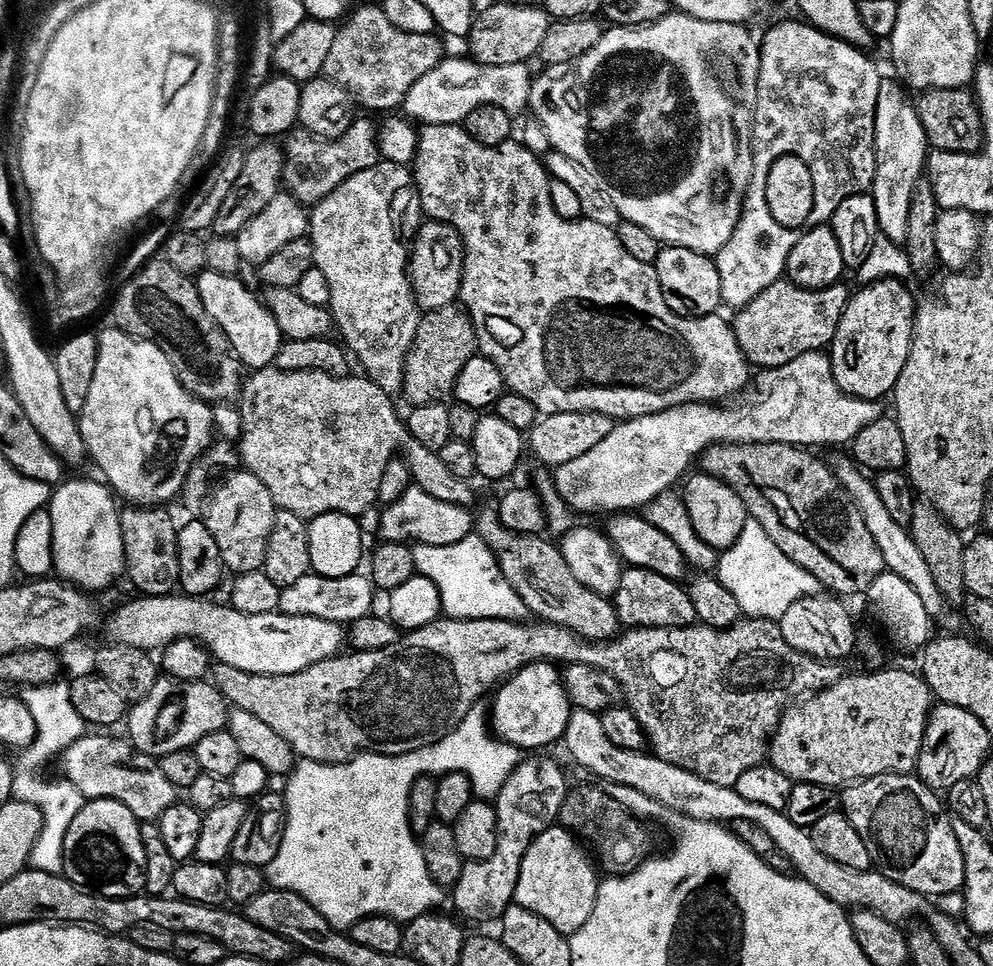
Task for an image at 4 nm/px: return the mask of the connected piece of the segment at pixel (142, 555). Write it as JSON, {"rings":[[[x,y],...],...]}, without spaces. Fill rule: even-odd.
{"rings":[[[132,510],[136,512],[121,511],[120,525],[124,531],[124,563],[126,565],[127,579],[132,579],[132,584],[137,588],[137,593],[144,596],[170,596],[177,591],[179,578],[179,550],[176,549],[177,529],[168,528],[164,520],[156,524],[156,520],[148,510]]]}

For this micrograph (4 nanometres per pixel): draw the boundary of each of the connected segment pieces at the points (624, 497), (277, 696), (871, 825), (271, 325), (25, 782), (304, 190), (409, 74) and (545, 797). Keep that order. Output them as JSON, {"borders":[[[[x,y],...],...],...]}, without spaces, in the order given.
{"borders":[[[[823,351],[807,352],[802,354],[802,358],[794,358],[794,362],[790,362],[781,368],[774,368],[763,373],[764,385],[760,388],[760,397],[757,398],[756,404],[752,404],[749,408],[724,408],[728,406],[709,406],[707,404],[684,404],[680,408],[671,408],[665,412],[658,414],[650,414],[649,416],[640,416],[636,420],[625,420],[617,423],[613,433],[609,437],[602,438],[598,446],[587,451],[586,454],[573,461],[566,462],[565,465],[557,467],[554,472],[556,486],[565,503],[569,505],[576,514],[581,512],[608,512],[607,514],[628,514],[633,510],[644,510],[652,505],[659,496],[666,492],[671,492],[679,485],[681,481],[689,475],[691,464],[695,465],[700,457],[704,455],[707,448],[712,448],[716,444],[795,444],[797,446],[812,446],[808,444],[844,444],[851,445],[852,439],[859,432],[866,430],[866,426],[870,426],[870,422],[881,419],[881,405],[874,400],[860,400],[857,396],[847,396],[840,389],[838,382],[832,373],[832,357]]],[[[420,629],[409,631],[389,648],[369,652],[352,650],[326,662],[318,662],[298,674],[285,676],[246,674],[246,670],[234,670],[234,666],[217,663],[214,683],[233,709],[248,711],[270,726],[275,734],[286,740],[300,760],[346,764],[361,754],[405,756],[404,748],[413,752],[436,743],[449,727],[448,719],[454,710],[448,694],[448,688],[455,686],[452,664],[444,652],[432,652],[420,636],[424,636]]],[[[888,772],[845,787],[842,812],[866,842],[873,865],[895,884],[929,898],[963,889],[965,858],[954,834],[953,819],[939,793],[918,776]]],[[[205,270],[195,277],[196,289],[210,314],[210,318],[224,331],[235,359],[248,370],[271,368],[286,337],[267,304],[259,295],[255,296],[246,285],[224,272]]],[[[64,678],[57,679],[53,684],[25,687],[23,692],[23,702],[34,716],[37,738],[21,755],[24,757],[21,758],[20,768],[18,764],[18,771],[13,777],[13,795],[22,802],[39,805],[44,811],[44,831],[33,846],[31,867],[38,872],[59,876],[64,870],[64,843],[70,830],[70,822],[74,822],[78,810],[82,810],[86,800],[67,778],[48,780],[44,767],[48,760],[55,756],[57,759],[71,744],[82,739],[86,735],[86,725],[76,709],[73,685],[68,685]]],[[[357,118],[346,131],[335,138],[317,138],[313,133],[297,131],[297,136],[286,144],[284,184],[287,191],[305,206],[315,206],[328,197],[342,182],[362,170],[370,170],[381,161],[380,134],[377,125]]],[[[380,6],[360,8],[352,14],[339,25],[334,46],[326,57],[323,75],[346,89],[370,111],[395,113],[410,94],[414,82],[430,74],[430,70],[434,70],[445,59],[446,52],[440,45],[440,36],[423,36],[398,30],[398,26],[386,18]]],[[[525,759],[512,772],[497,794],[494,807],[500,813],[498,846],[489,860],[465,863],[461,877],[451,889],[450,900],[468,920],[496,920],[503,917],[516,898],[520,867],[533,840],[557,823],[565,793],[556,785],[556,764],[552,760]]]]}

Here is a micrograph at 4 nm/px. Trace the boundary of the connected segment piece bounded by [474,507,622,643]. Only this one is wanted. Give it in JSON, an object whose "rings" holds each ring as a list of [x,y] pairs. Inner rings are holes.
{"rings":[[[486,508],[474,520],[474,530],[481,541],[496,555],[504,577],[522,598],[529,613],[545,623],[562,626],[592,643],[615,639],[622,625],[615,605],[604,596],[582,586],[570,571],[559,547],[541,535],[520,535],[501,522],[497,509]]]}

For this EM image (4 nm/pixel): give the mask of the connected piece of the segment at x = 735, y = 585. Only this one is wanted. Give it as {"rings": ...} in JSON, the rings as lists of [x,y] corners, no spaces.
{"rings":[[[751,518],[744,523],[738,542],[719,557],[718,579],[734,598],[738,598],[738,606],[745,617],[773,622],[779,622],[794,602],[806,596],[819,596],[822,592],[818,578],[786,558],[763,526]]]}

